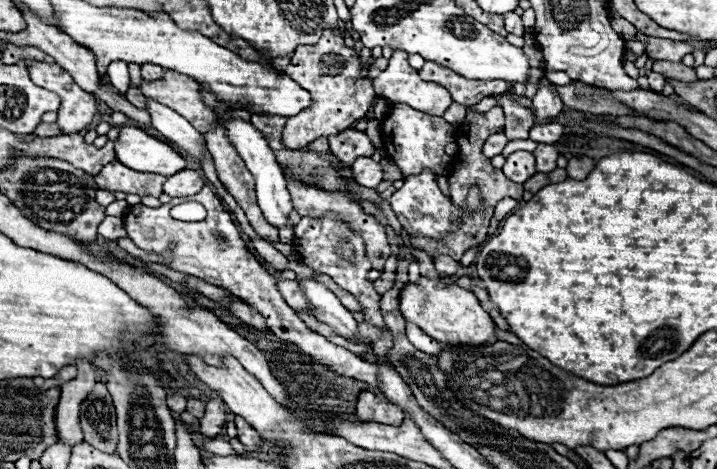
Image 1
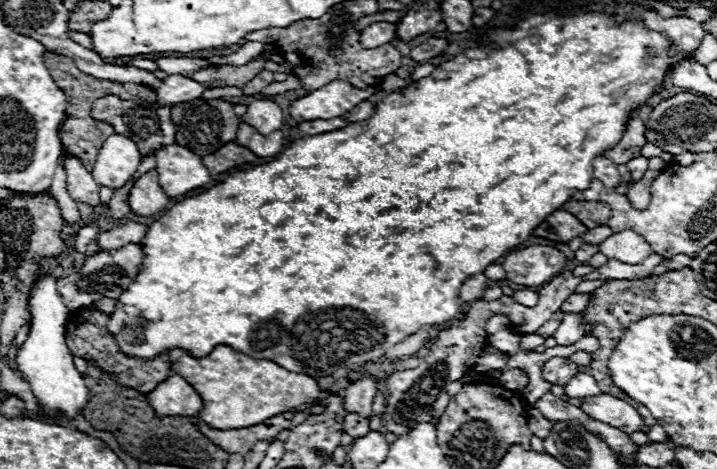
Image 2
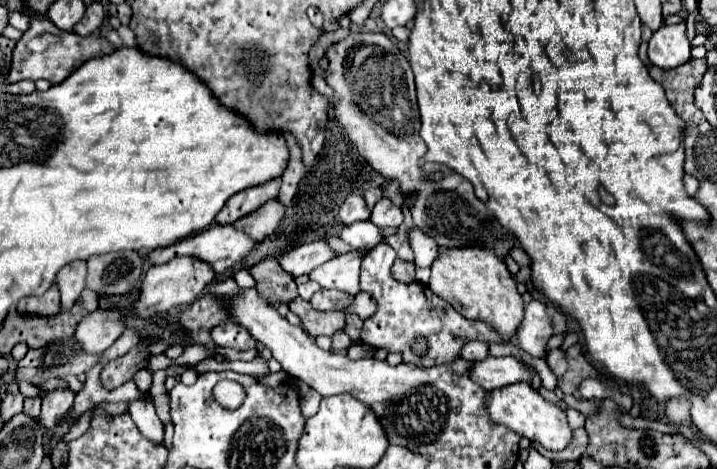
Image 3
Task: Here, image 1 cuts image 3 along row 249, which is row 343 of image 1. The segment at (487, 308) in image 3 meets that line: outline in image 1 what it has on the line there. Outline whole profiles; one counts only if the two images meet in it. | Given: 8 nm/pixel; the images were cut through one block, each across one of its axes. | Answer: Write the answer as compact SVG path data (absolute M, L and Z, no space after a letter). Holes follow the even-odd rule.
M420 276L418 282L408 282L400 292L400 312L406 322L414 322L428 336L442 344L452 346L480 346L486 342L494 342L494 322L488 312L480 306L478 298L460 288L458 284L446 284L444 280L430 280Z

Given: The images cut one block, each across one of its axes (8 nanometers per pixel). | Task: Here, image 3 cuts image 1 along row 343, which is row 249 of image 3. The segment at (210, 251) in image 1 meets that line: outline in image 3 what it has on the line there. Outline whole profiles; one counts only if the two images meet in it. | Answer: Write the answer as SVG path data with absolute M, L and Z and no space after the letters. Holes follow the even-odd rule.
M312 240L312 242L300 242L288 252L284 252L280 256L280 264L292 276L302 276L310 274L316 266L324 264L330 258L334 258L330 246L326 246L326 242L322 240Z

